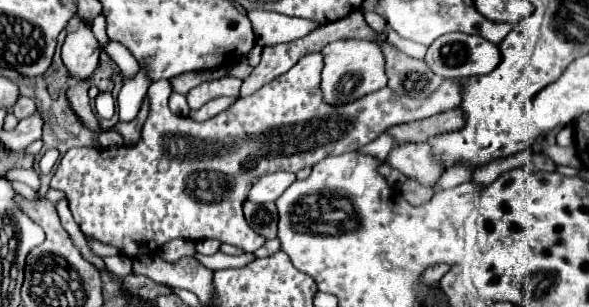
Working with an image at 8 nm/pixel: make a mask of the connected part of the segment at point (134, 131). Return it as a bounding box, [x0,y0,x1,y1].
[112,99,148,145]

